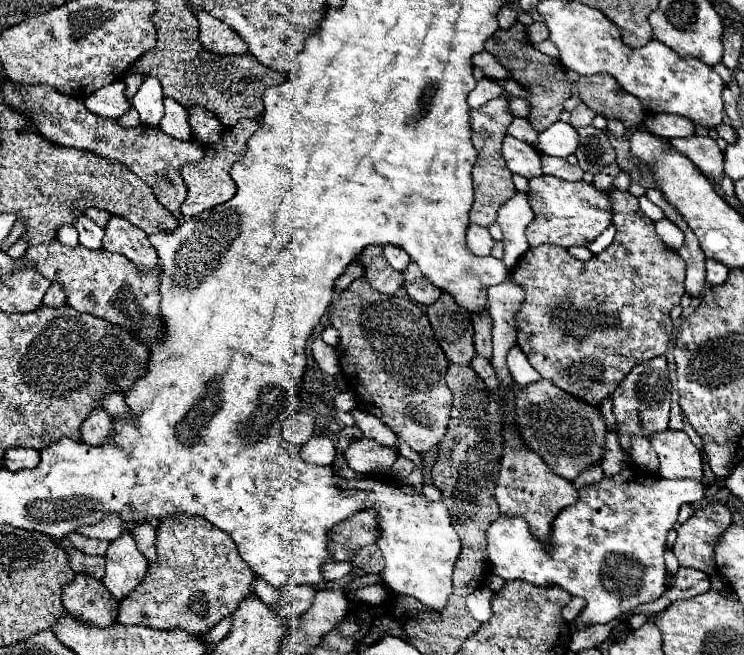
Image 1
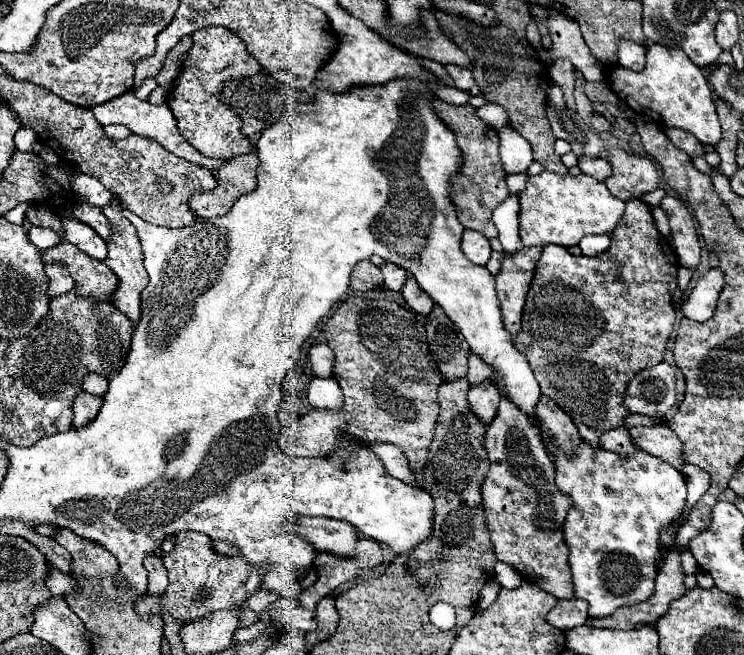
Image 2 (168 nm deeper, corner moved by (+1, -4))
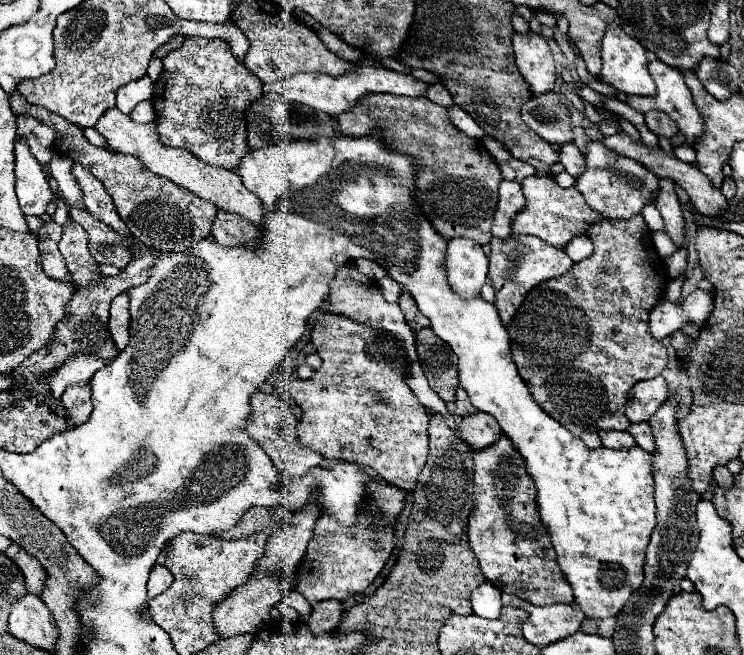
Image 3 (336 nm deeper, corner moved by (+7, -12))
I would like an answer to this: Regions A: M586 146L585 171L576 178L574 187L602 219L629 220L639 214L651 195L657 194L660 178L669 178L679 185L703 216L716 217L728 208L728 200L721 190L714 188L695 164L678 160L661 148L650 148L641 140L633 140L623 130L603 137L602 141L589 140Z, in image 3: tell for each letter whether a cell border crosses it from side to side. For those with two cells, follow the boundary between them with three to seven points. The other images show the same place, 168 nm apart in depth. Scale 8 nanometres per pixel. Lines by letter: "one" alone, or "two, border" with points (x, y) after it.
A: two, border (602, 140), (610, 149), (638, 160), (659, 178)

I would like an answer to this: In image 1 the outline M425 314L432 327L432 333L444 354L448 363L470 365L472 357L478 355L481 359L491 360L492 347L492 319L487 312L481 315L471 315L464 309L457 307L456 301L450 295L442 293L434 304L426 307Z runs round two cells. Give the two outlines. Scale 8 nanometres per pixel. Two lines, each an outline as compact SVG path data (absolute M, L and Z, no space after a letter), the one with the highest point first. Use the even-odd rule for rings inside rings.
M442 293L434 304L426 307L425 314L448 363L470 365L475 355L471 313L457 307L450 295Z
M487 312L481 315L471 315L473 318L473 343L475 348L475 355L481 359L491 360L492 347L492 319Z

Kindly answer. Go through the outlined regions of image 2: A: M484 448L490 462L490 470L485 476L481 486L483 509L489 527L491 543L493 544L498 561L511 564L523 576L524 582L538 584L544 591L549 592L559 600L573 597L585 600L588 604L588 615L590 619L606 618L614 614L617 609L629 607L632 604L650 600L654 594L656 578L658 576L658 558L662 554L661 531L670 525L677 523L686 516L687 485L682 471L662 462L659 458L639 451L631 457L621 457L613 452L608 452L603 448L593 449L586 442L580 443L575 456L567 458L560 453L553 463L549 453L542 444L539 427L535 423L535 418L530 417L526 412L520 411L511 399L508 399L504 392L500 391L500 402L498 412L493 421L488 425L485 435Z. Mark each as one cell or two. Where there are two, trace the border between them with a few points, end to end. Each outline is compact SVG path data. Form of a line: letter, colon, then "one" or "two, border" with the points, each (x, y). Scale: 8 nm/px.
A: two, border (555, 463), (554, 481), (572, 500), (563, 522), (562, 536), (568, 548), (574, 596)

